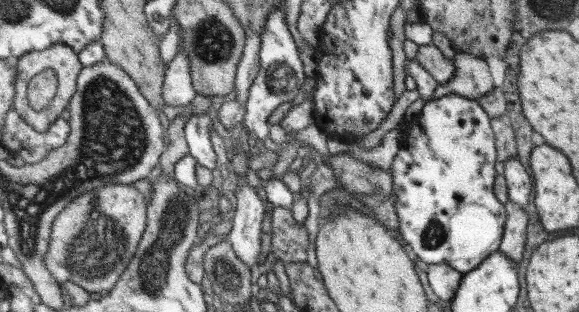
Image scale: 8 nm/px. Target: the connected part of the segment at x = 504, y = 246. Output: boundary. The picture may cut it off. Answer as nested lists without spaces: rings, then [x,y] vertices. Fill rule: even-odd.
[[[508,201],[503,205],[506,221],[504,222],[500,248],[498,252],[506,254],[516,265],[524,251],[524,233],[526,229],[526,212],[518,205]]]

